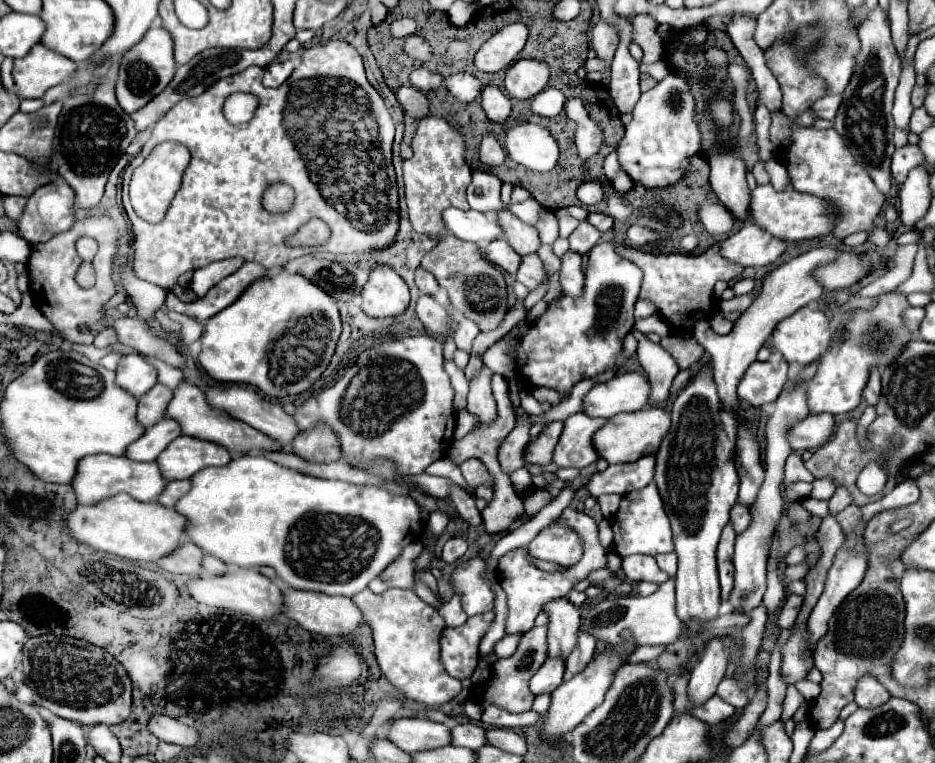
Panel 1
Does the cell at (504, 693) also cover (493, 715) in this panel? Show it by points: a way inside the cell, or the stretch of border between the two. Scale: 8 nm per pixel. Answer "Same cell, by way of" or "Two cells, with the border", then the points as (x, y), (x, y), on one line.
Two cells, with the border (484, 708), (487, 705), (493, 704), (513, 713), (531, 711)

